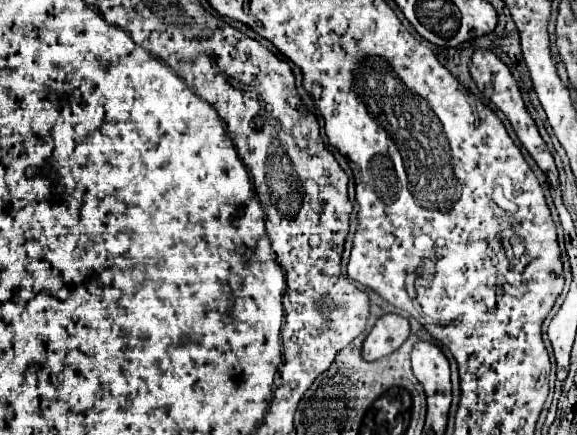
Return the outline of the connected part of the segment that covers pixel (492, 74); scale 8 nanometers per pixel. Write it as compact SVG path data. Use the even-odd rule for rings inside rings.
M475 50L473 62L471 62L471 68L469 68L469 70L471 70L471 76L473 76L477 88L483 92L483 96L485 96L487 100L491 100L491 102L509 118L509 122L513 124L515 134L519 136L521 144L523 144L523 146L527 148L527 152L533 156L533 160L537 162L537 166L547 174L549 184L551 184L551 186L557 186L557 184L559 184L557 166L555 166L555 162L553 162L553 156L551 156L547 144L543 142L543 138L541 138L541 134L539 134L539 130L537 130L535 120L529 116L529 112L527 112L527 108L525 108L525 100L523 100L523 96L521 96L521 90L519 90L519 86L517 86L517 80L513 78L511 70L509 70L491 50Z

